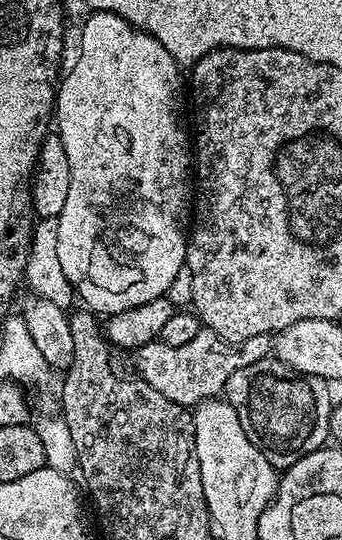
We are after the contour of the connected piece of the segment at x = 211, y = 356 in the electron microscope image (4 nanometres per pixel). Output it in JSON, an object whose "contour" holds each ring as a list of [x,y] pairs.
{"contour":[[[203,328],[202,332],[192,339],[192,343],[184,343],[184,347],[168,347],[161,339],[148,343],[136,351],[138,357],[134,361],[137,376],[147,381],[164,399],[172,399],[172,403],[196,407],[201,401],[217,398],[228,383],[228,375],[232,371],[240,371],[240,367],[248,367],[257,361],[265,361],[272,353],[271,334],[256,335],[241,343],[227,343],[211,329]]]}

